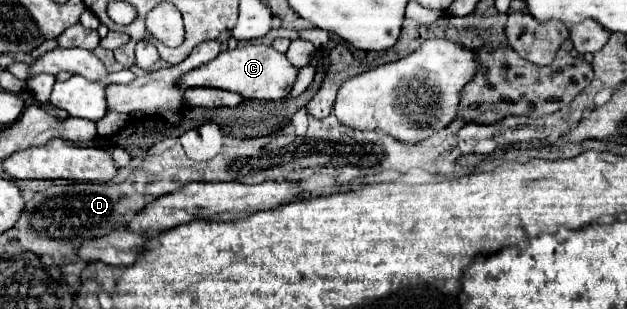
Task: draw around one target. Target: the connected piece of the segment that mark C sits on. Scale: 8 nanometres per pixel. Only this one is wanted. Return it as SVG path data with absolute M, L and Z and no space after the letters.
M242 46L234 50L220 52L212 62L198 66L196 70L190 70L180 78L180 86L184 88L222 88L228 92L242 94L244 99L280 100L286 98L294 80L296 80L298 68L294 68L288 58L280 52L276 52L272 46Z

